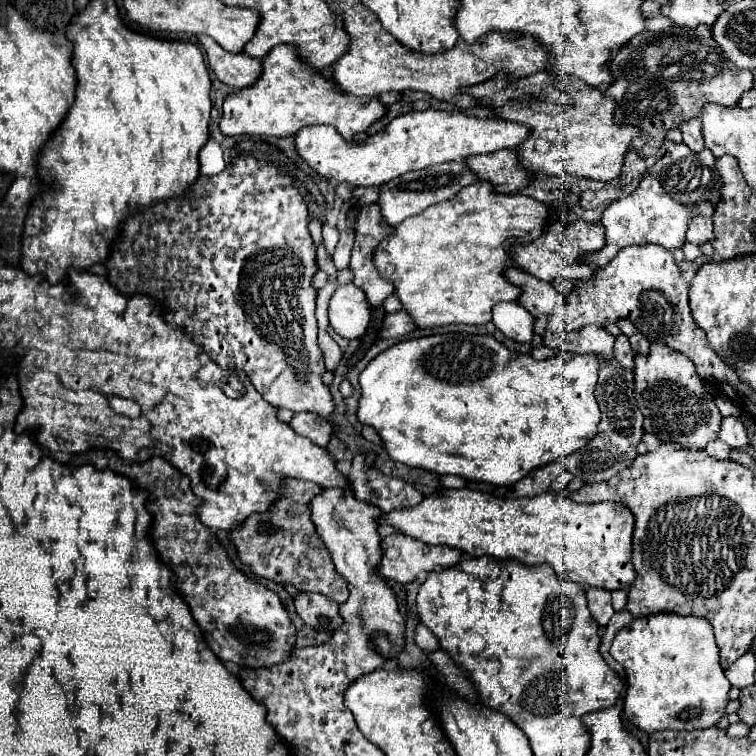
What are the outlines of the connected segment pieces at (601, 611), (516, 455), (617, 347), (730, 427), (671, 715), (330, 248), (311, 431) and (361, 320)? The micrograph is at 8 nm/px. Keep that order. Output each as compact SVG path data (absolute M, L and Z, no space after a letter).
M590 587L586 589L586 599L588 599L588 609L592 617L598 621L598 625L606 625L614 613L610 591L600 587Z
M446 333L446 335L430 335L410 341L400 341L398 345L392 345L378 357L374 357L366 369L360 373L360 399L358 399L358 411L356 417L362 425L372 427L384 441L384 447L392 461L400 461L408 467L426 469L438 475L458 475L468 481L484 481L492 485L514 485L526 473L530 473L536 467L542 467L550 461L558 461L574 451L578 451L590 437L594 437L596 427L600 423L600 409L594 397L594 387L598 379L598 359L596 355L572 355L562 353L552 359L538 361L530 355L520 355L510 349L506 349L502 343L498 343L490 335L464 335L464 333Z
M618 335L616 343L614 343L614 359L624 367L624 369L632 369L634 367L634 351L630 347L630 341L626 341L626 335Z
M726 417L722 421L722 429L718 433L718 439L722 439L732 449L744 449L750 445L746 427L738 417Z
M652 613L646 617L638 617L628 627L616 633L610 655L626 669L628 689L624 697L624 715L638 729L646 733L664 729L706 729L714 727L716 721L724 715L724 707L728 705L730 681L720 667L720 649L716 645L710 621L694 615L682 617L678 613Z
M324 223L324 249L326 249L328 259L332 259L336 243L338 243L338 231L336 231L336 227L330 227L328 223Z
M308 411L296 413L288 425L298 435L310 439L312 443L316 443L320 447L326 447L330 441L330 435L332 435L332 427L328 425L326 419L324 419L324 431L322 431L322 417L318 413L308 413Z
M346 283L336 287L328 303L330 325L336 329L338 335L346 339L362 337L370 323L370 305L366 297L362 299L362 295L362 289L352 283Z

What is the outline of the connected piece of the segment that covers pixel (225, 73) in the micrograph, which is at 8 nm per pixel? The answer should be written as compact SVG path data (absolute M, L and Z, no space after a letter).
M198 35L196 39L198 39L198 43L202 43L202 51L206 55L206 61L210 61L208 67L214 71L214 75L222 83L226 83L234 89L244 89L260 77L262 59L248 57L246 53L224 51L208 35Z

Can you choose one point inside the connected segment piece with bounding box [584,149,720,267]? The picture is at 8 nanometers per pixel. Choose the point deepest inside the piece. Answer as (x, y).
(657, 212)

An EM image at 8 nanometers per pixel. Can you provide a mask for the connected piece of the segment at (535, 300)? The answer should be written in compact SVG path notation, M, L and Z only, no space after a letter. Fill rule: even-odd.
M506 267L506 281L520 287L522 295L518 297L518 303L528 309L534 317L550 315L556 307L562 307L564 297L554 289L552 283L540 281L532 277L530 273L518 269L518 267Z

